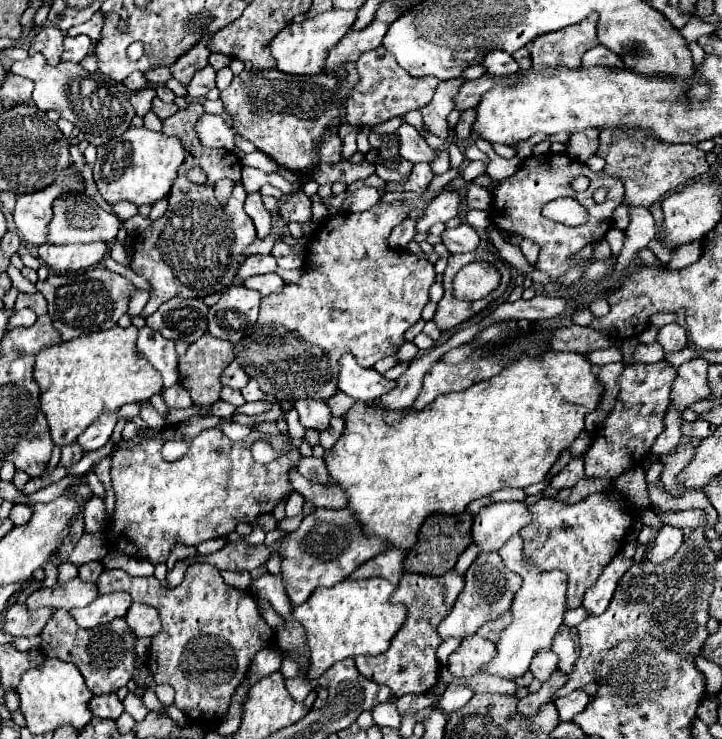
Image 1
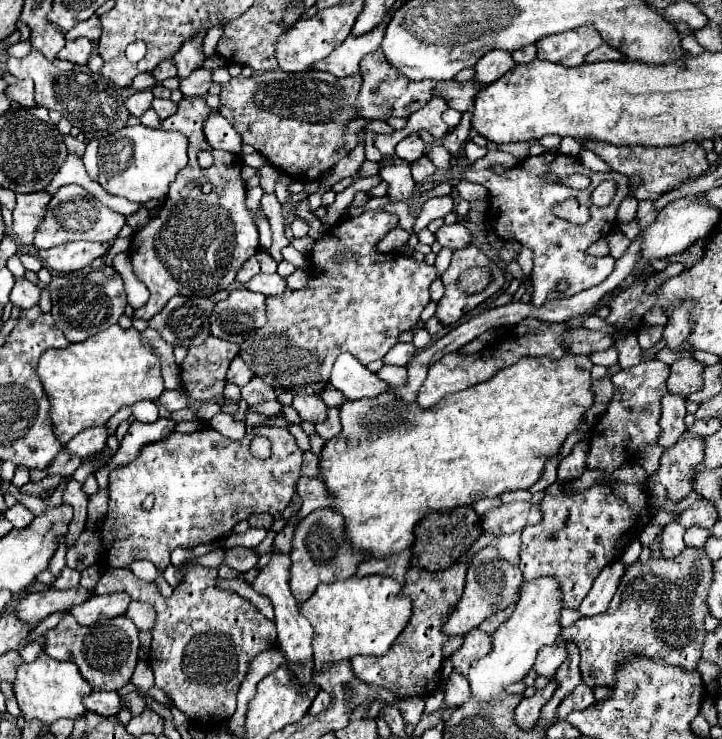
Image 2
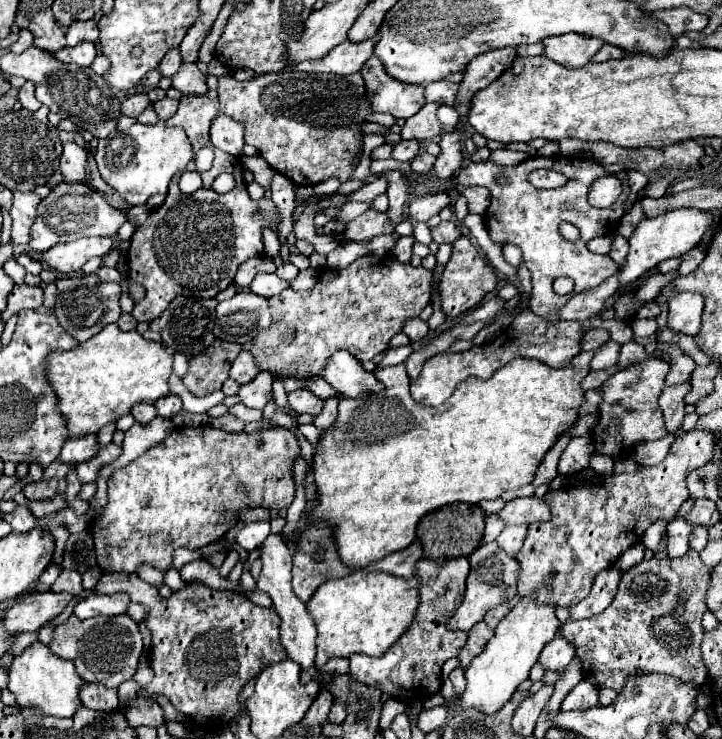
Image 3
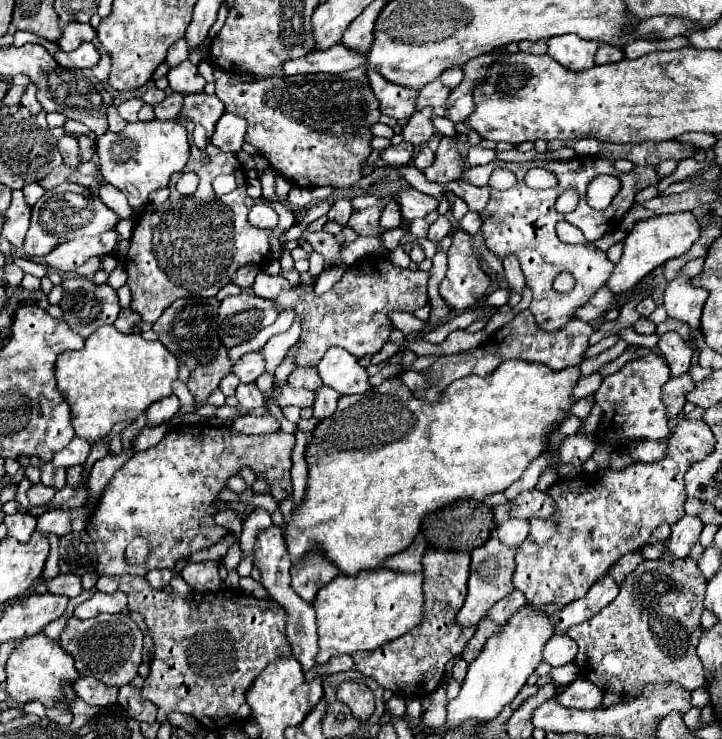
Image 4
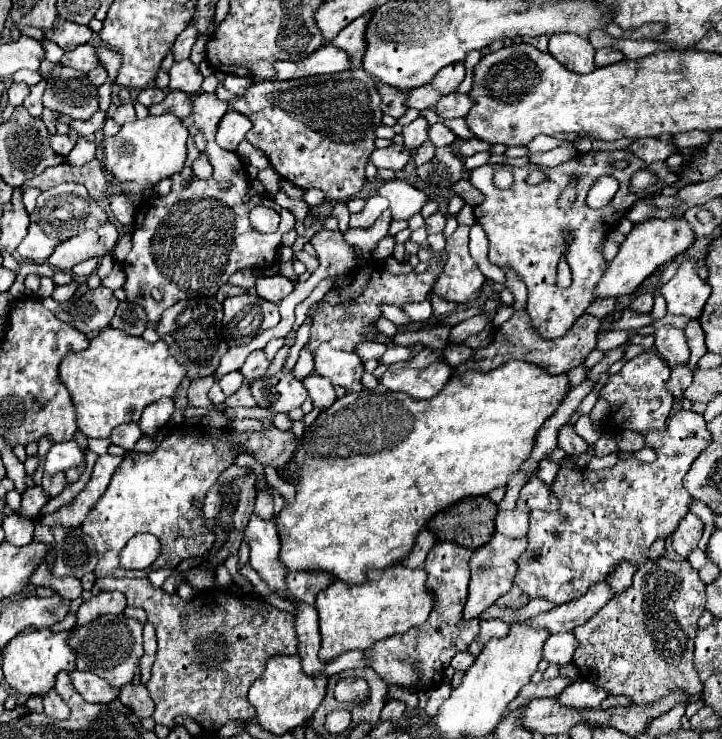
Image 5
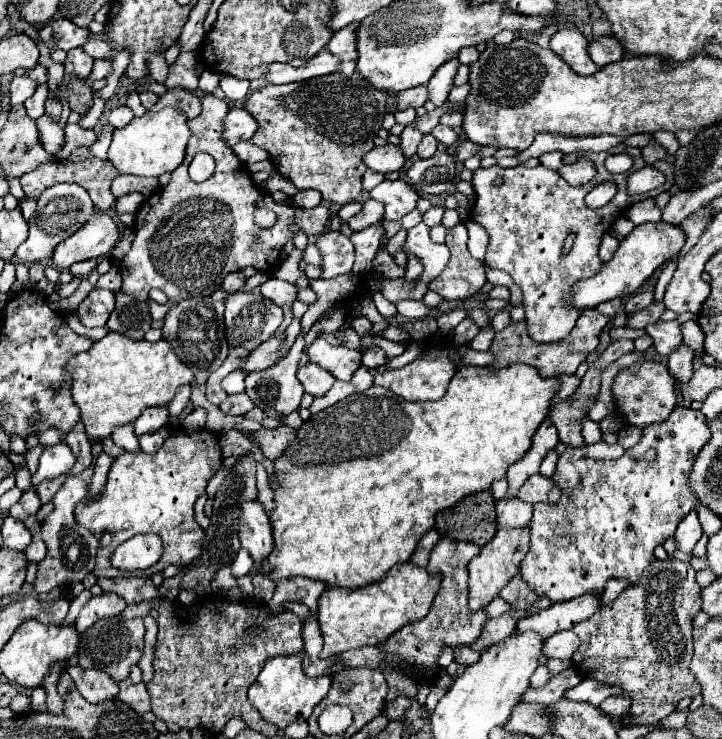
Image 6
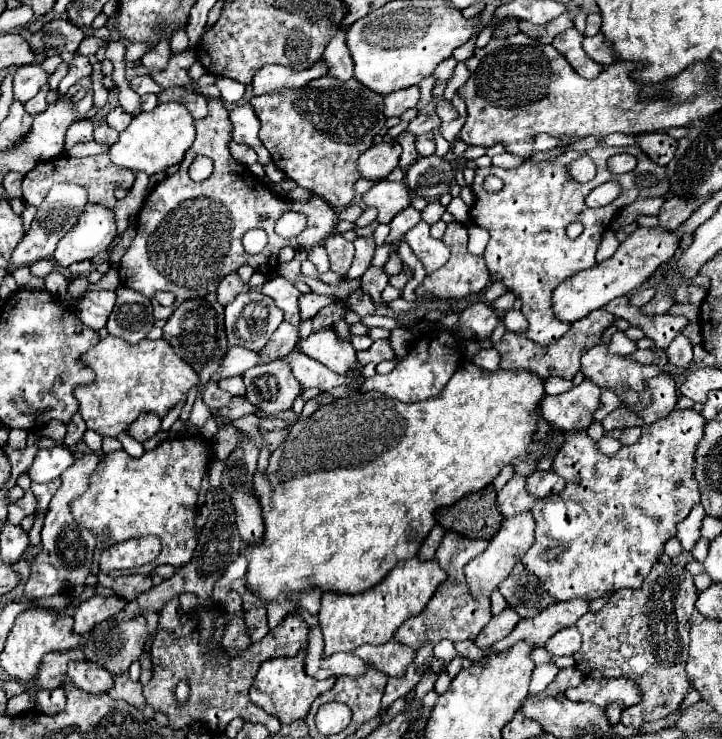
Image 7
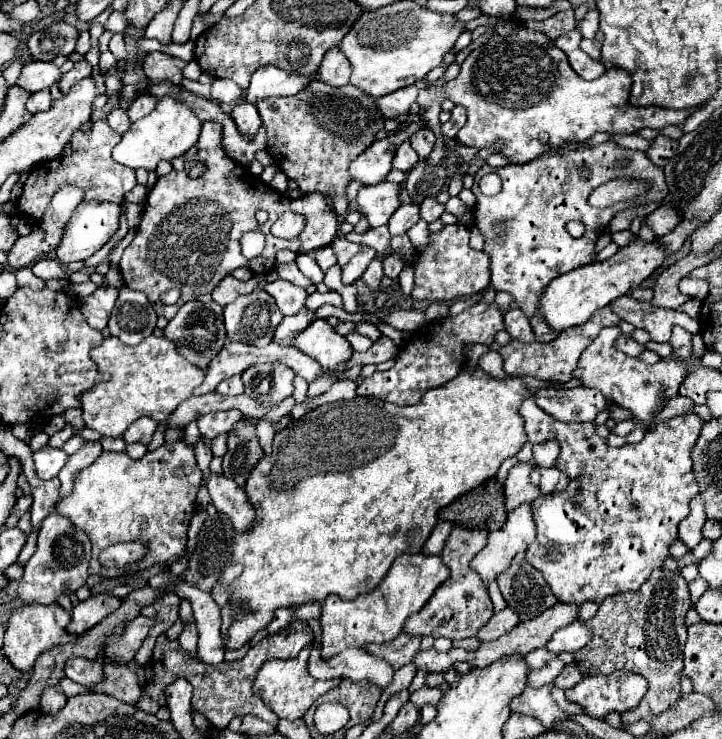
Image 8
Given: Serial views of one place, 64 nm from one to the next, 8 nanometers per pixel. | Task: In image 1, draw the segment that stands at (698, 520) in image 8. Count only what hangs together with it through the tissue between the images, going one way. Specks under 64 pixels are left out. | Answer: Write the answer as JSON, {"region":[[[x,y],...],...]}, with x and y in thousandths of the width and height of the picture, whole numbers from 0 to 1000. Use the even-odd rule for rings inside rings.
{"region":[[[925,709],[917,712],[917,717],[909,725],[906,742],[898,750],[898,758],[922,760],[925,755],[931,755],[939,747],[945,733],[947,733],[947,723],[945,723],[942,714],[934,714],[934,712],[925,712]]]}

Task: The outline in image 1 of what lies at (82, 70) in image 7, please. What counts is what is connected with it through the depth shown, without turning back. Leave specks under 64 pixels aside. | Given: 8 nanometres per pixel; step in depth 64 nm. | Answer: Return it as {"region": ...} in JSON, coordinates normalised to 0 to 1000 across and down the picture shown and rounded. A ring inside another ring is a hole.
{"region":[[[105,49],[105,51],[89,51],[89,70],[86,70],[86,81],[97,81],[97,84],[114,84],[116,76],[125,70],[125,51],[119,49]]]}

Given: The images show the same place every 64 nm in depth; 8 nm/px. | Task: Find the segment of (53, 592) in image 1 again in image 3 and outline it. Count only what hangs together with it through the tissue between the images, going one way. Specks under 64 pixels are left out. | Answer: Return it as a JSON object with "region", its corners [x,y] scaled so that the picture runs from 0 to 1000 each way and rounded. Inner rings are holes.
{"region":[[[47,801],[36,809],[25,812],[3,839],[3,850],[11,858],[30,855],[53,855],[64,842],[75,839],[100,812],[100,804],[78,804],[78,801]]]}

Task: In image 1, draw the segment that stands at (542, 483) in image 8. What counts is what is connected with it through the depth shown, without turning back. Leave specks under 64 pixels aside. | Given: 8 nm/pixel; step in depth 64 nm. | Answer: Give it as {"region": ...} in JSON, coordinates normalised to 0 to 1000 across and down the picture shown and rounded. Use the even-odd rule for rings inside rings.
{"region":[[[687,679],[657,701],[657,733],[668,747],[687,747],[706,725],[737,709],[737,693],[726,679]]]}

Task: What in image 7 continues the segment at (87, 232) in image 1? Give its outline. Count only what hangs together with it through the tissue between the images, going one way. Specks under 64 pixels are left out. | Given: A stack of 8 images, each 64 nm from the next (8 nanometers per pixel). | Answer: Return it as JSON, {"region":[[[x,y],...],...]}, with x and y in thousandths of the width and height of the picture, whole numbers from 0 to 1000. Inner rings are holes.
{"region":[[[105,249],[72,252],[69,263],[64,265],[64,273],[58,273],[50,295],[44,298],[42,311],[33,317],[30,327],[19,336],[19,341],[14,346],[14,357],[28,363],[28,360],[44,360],[47,355],[53,355],[58,349],[72,349],[78,330],[102,306],[102,300],[108,298],[108,290],[114,287],[119,273],[122,273],[122,268],[119,268],[119,257],[114,252],[105,252]]]}

